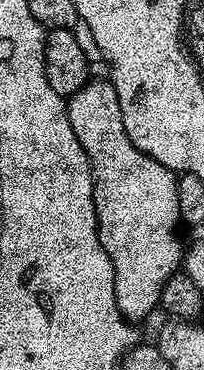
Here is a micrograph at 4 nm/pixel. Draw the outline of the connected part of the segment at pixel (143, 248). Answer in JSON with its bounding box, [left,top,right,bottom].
[66,77,185,320]

